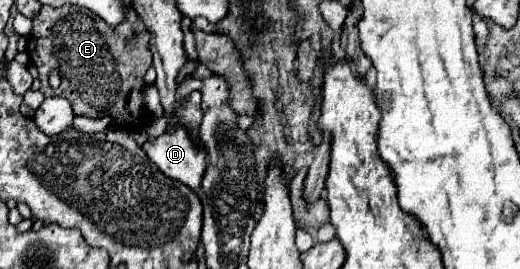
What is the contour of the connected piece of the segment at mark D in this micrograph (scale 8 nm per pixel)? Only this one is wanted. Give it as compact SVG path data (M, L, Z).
M177 128L173 134L165 132L163 136L145 142L143 150L165 176L183 182L195 192L199 190L207 160L201 146L191 140L185 128Z

